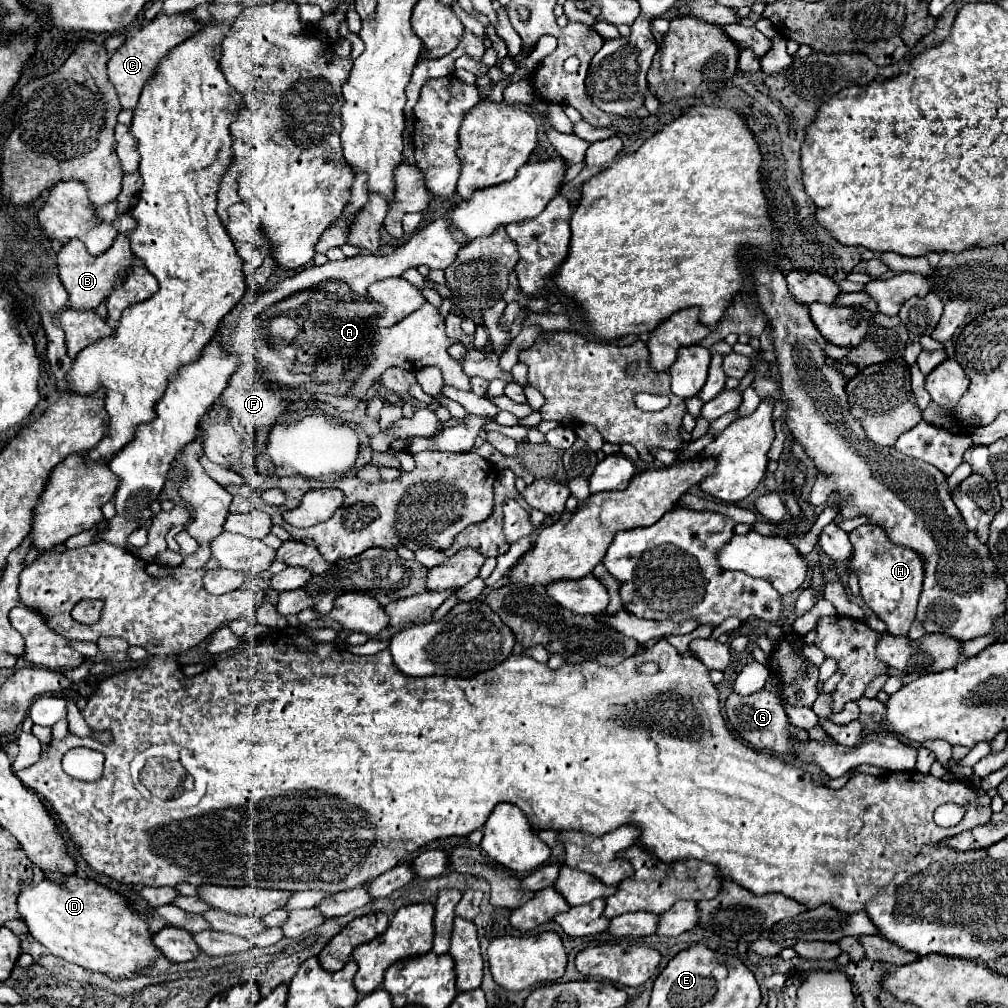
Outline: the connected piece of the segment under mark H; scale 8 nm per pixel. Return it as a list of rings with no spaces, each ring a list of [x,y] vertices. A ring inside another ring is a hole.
[[[861,525],[851,533],[849,538],[853,547],[853,557],[849,559],[849,571],[857,571],[861,597],[865,603],[875,611],[879,619],[887,623],[887,631],[893,635],[907,635],[915,611],[917,599],[921,593],[923,583],[923,561],[911,549],[901,545],[893,545],[881,527],[875,525]]]

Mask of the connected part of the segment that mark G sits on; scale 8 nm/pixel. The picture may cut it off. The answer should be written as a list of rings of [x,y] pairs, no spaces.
[[[757,691],[753,695],[737,695],[731,693],[725,701],[725,717],[731,723],[731,727],[745,739],[749,741],[755,749],[761,751],[775,751],[775,753],[787,753],[793,749],[793,737],[789,737],[789,721],[785,717],[785,709],[777,697],[769,691]]]

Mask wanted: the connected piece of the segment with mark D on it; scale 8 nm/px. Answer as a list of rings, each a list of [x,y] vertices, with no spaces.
[[[77,875],[63,877],[63,881],[63,885],[55,885],[49,879],[25,883],[17,899],[29,933],[53,955],[87,971],[103,973],[113,981],[133,979],[163,955],[153,943],[153,933],[145,917],[141,917],[123,895]]]

